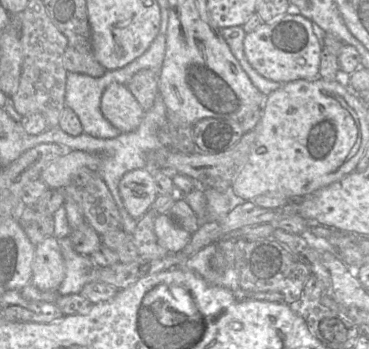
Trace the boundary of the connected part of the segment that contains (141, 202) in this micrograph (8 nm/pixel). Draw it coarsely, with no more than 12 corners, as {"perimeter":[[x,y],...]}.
{"perimeter":[[150,169],[126,172],[124,208],[142,217],[158,196]]}

